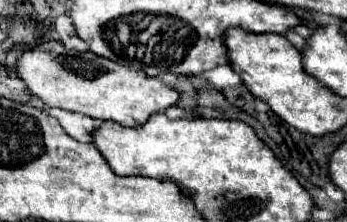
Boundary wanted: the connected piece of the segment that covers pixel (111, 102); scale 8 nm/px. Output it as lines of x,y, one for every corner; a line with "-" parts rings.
46,41
32,51
24,51
18,61
18,75
26,81
30,93
50,107
76,111
94,119
112,119
126,127
144,125
148,117
174,107
180,99
180,93
158,77
148,77
144,71
122,67
94,53
66,49
58,41

